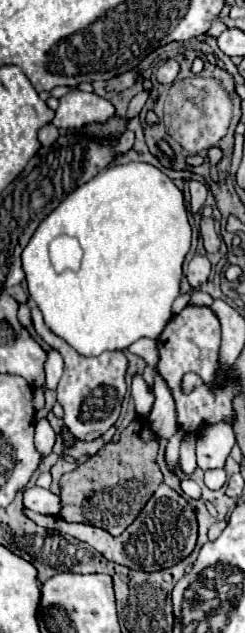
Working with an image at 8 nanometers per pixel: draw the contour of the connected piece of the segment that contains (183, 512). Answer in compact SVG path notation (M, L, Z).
M161 484L157 492L149 498L141 514L135 518L135 522L121 534L111 536L109 532L89 526L89 524L69 524L61 516L41 516L31 510L23 510L27 518L31 518L35 524L43 528L51 528L63 534L69 534L89 546L93 546L99 554L103 554L107 560L115 564L123 564L131 570L143 570L143 572L157 572L163 568L171 568L185 560L197 542L197 510L191 506L183 496L179 496L173 488L167 484Z

